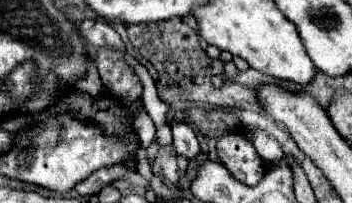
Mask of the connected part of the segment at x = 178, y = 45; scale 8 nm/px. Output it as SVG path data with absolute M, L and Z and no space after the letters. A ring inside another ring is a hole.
M173 17L169 21L157 21L157 23L139 23L139 25L127 25L127 35L131 45L139 51L143 59L147 59L159 73L157 81L157 93L161 101L167 105L175 101L193 101L197 105L213 105L213 107L239 107L249 111L263 111L261 101L257 99L257 91L253 87L245 87L235 81L223 79L221 87L213 87L211 77L219 75L223 77L223 61L211 59L203 47L199 45L199 35L195 29L183 23L183 19Z

